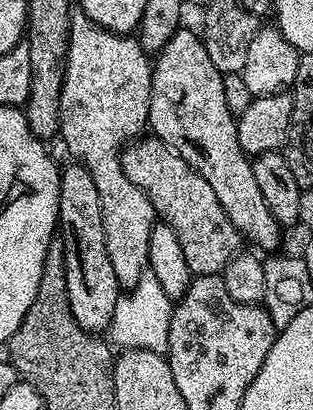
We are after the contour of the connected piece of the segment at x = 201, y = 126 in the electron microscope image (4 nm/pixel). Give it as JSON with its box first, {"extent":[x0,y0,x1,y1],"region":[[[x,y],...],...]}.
{"extent":[147,28,281,252],"region":[[[181,28],[167,41],[165,48],[154,55],[147,126],[154,137],[176,150],[185,164],[209,180],[209,188],[213,188],[217,200],[221,200],[225,216],[233,220],[246,241],[248,238],[261,249],[275,252],[280,249],[281,227],[273,220],[273,212],[269,212],[261,197],[261,188],[257,188],[252,159],[241,148],[236,115],[231,114],[229,104],[225,104],[223,75],[213,68],[213,60],[209,60],[209,52],[205,52],[202,37],[196,31],[194,34]]]}

